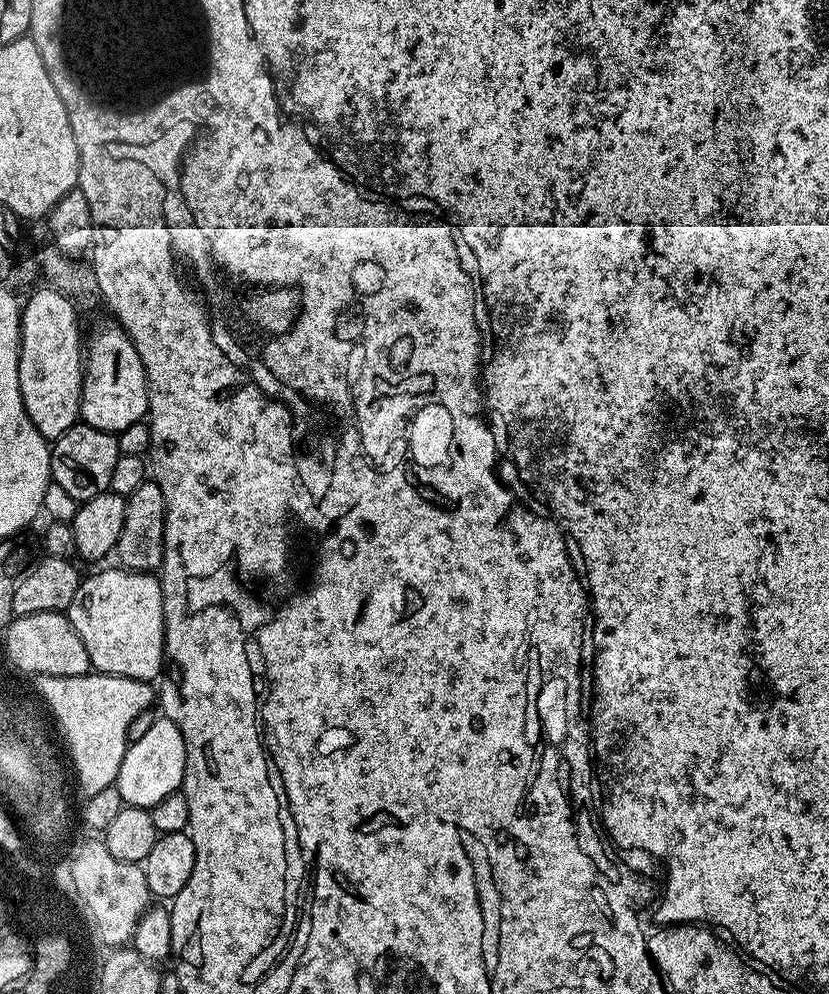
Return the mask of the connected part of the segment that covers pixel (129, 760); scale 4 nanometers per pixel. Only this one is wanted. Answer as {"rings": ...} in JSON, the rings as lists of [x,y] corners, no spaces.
{"rings":[[[157,718],[140,737],[133,739],[122,758],[115,787],[129,808],[151,810],[168,795],[181,791],[184,782],[186,746],[178,726],[172,720]]]}

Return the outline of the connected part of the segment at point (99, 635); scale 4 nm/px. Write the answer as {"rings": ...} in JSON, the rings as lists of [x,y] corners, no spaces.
{"rings":[[[115,567],[81,579],[78,594],[66,613],[68,621],[78,630],[95,671],[105,676],[155,681],[166,663],[163,583],[153,573]]]}

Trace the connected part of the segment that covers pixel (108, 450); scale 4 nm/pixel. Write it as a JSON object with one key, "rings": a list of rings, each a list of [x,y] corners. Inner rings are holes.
{"rings":[[[78,422],[66,434],[59,436],[51,445],[52,480],[62,490],[70,493],[70,498],[78,502],[93,500],[110,489],[110,474],[114,474],[114,462],[120,457],[120,447],[116,436],[103,432],[94,426]]]}

